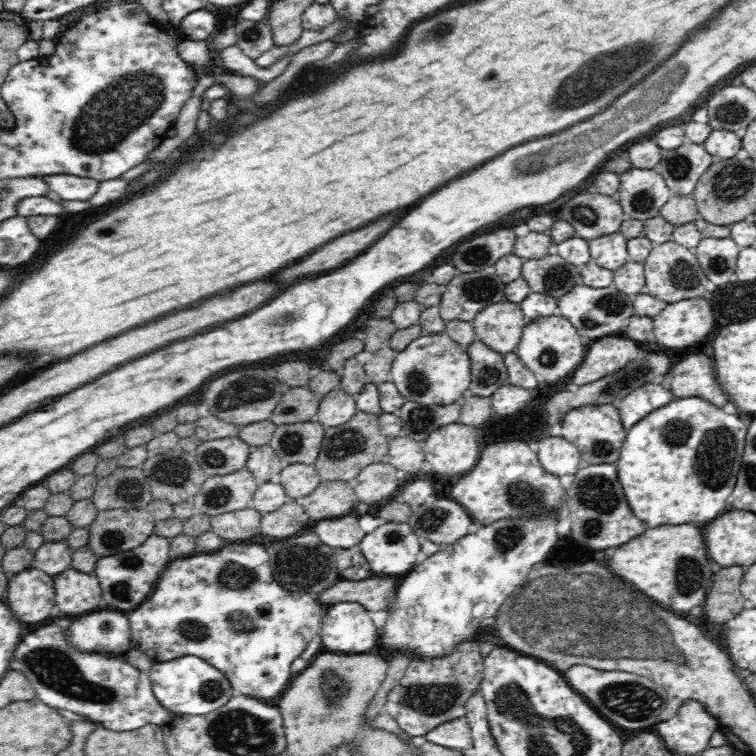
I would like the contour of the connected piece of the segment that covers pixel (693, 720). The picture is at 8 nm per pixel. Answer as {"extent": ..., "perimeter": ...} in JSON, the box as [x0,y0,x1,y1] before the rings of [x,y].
{"extent":[656,699,719,755],"perimeter":[[[690,699],[682,703],[676,716],[660,721],[656,732],[673,754],[696,755],[708,746],[719,725],[702,703]]]}

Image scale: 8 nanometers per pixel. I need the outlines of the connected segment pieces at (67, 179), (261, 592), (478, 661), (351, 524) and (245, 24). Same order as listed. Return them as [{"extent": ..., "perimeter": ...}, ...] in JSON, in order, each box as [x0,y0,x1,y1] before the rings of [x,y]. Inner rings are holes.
[{"extent":[42,174,99,201],"perimeter":[[[66,174],[46,175],[42,179],[48,185],[48,190],[57,194],[62,200],[86,201],[96,192],[99,184],[94,179]]]},{"extent":[130,544,326,698],"perimeter":[[[226,544],[223,548],[212,553],[191,554],[190,556],[172,559],[167,564],[167,568],[160,574],[159,580],[156,580],[152,596],[140,604],[140,608],[136,608],[136,612],[130,612],[130,628],[132,630],[132,642],[136,642],[136,650],[140,650],[148,655],[156,663],[168,662],[180,658],[181,656],[197,656],[204,659],[208,664],[212,664],[217,670],[220,670],[229,680],[229,684],[233,688],[233,696],[246,695],[254,698],[276,698],[286,690],[290,678],[292,678],[292,662],[298,659],[300,654],[308,647],[308,644],[321,629],[321,620],[324,616],[326,608],[317,598],[312,598],[310,593],[301,593],[289,591],[280,586],[275,580],[271,572],[271,565],[269,560],[269,553],[264,546],[260,544]],[[236,620],[248,621],[250,620],[252,628],[243,628],[241,630],[235,629],[234,622]]]},{"extent":[384,641,483,736],"perimeter":[[[464,641],[458,644],[452,652],[444,656],[432,656],[426,660],[413,660],[409,663],[403,677],[387,694],[384,712],[393,716],[400,725],[400,729],[409,736],[424,736],[430,730],[434,730],[439,724],[460,718],[466,714],[466,702],[472,696],[472,692],[479,688],[483,677],[483,660],[480,655],[478,642]]]},{"extent":[313,516,365,549],"perimeter":[[[342,516],[342,518],[324,519],[318,521],[313,532],[328,547],[348,549],[356,546],[364,538],[365,533],[358,525],[358,518],[353,516]]]},{"extent":[232,18,275,59],"perimeter":[[[240,18],[232,27],[236,46],[252,59],[262,56],[275,45],[271,26],[264,19],[256,22]]]}]

